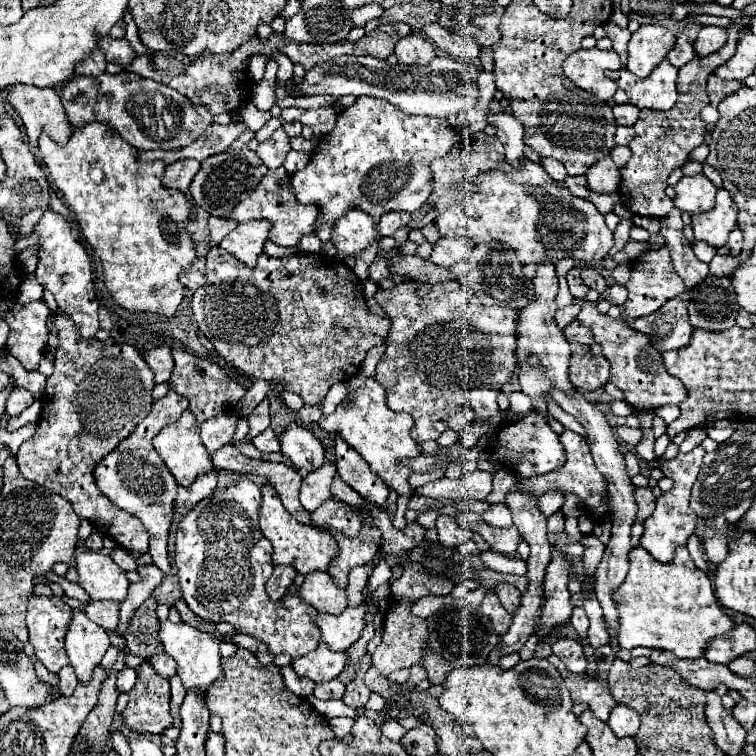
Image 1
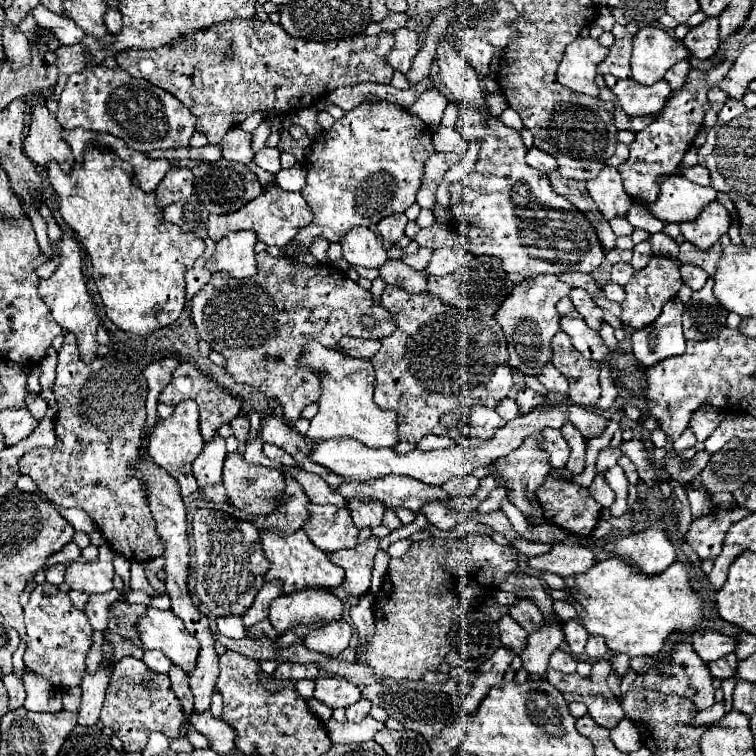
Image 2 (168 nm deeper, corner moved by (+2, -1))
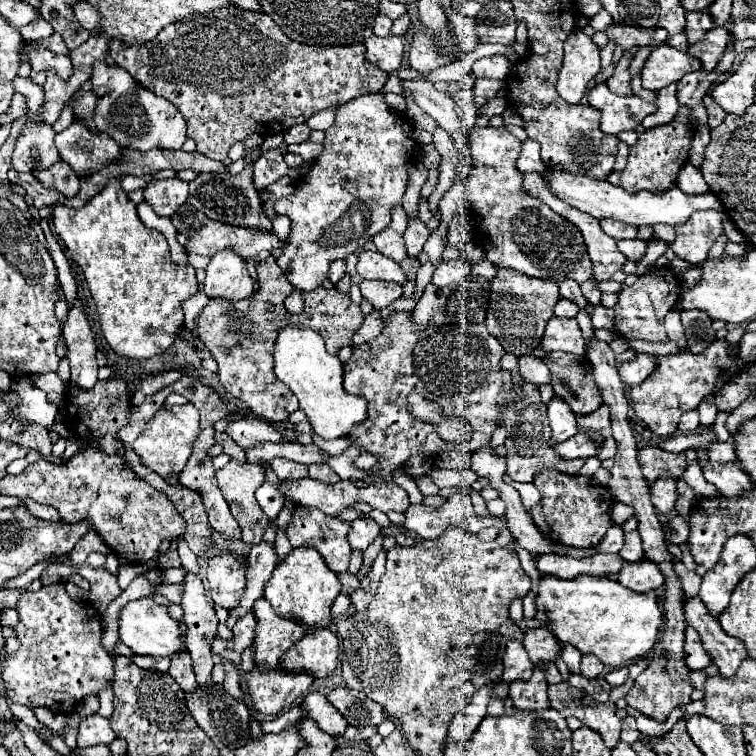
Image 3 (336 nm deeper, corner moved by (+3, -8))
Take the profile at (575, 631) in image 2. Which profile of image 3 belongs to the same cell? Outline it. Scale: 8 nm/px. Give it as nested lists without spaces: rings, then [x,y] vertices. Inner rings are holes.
[[[562,646],[562,660],[572,674],[580,674],[580,652],[574,646]]]

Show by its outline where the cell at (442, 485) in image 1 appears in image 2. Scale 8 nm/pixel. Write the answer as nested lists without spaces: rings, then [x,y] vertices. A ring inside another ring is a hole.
[[[395,475],[381,477],[381,479],[369,479],[365,483],[347,481],[335,491],[339,491],[347,501],[351,497],[361,497],[361,499],[373,497],[381,501],[385,507],[393,507],[393,509],[407,507],[415,515],[419,515],[423,505],[429,503],[431,499],[439,499],[439,501],[449,499],[449,493],[441,487],[431,487],[431,485],[419,483],[417,479],[395,477]]]

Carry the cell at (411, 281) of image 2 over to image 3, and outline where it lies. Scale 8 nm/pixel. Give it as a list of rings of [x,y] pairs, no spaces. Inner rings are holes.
[[[364,280],[360,284],[362,296],[372,304],[374,310],[384,310],[388,304],[402,296],[402,286],[394,282],[380,282],[380,280]]]

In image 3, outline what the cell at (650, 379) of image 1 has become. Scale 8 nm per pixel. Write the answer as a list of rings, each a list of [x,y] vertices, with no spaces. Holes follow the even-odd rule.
[[[552,316],[544,330],[538,350],[540,350],[540,354],[538,354],[540,358],[554,350],[584,356],[584,338],[582,338],[582,330],[578,328],[576,318]]]

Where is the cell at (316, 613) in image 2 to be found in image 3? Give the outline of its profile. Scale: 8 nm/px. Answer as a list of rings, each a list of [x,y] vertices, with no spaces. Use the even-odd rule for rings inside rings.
[[[266,598],[254,602],[256,632],[254,632],[254,664],[260,672],[270,672],[278,666],[280,656],[304,636],[304,628],[298,622],[288,622],[270,610]]]

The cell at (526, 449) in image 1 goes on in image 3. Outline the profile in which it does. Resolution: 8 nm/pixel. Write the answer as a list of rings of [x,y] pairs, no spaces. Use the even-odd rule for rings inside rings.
[[[578,432],[574,438],[562,442],[562,444],[556,444],[554,446],[554,452],[560,454],[562,458],[590,458],[590,456],[596,456],[596,442],[584,434],[584,432]]]

